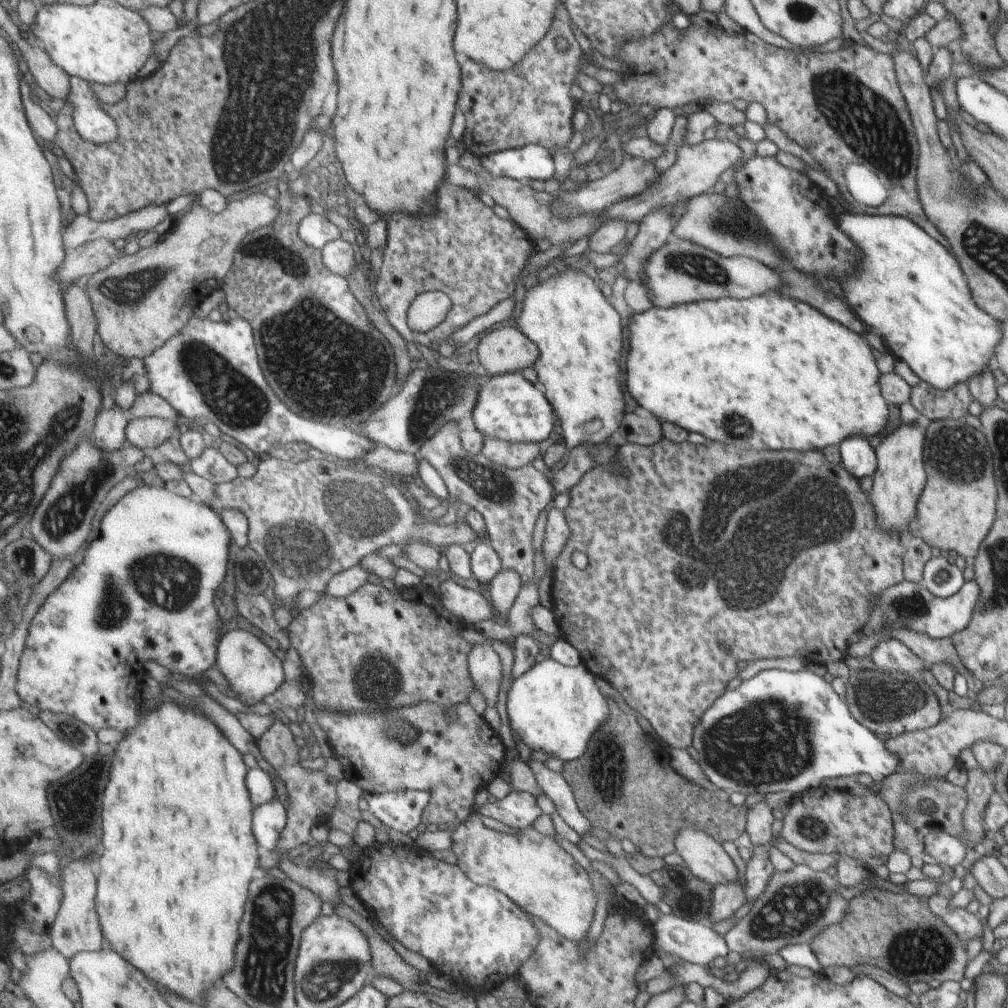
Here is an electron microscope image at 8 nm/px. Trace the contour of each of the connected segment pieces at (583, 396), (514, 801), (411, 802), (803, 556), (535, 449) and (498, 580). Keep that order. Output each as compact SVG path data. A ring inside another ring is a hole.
M565 262L565 265L567 266L565 273L557 274L533 288L527 286L522 300L521 314L517 318L517 326L540 349L540 356L533 365L535 376L545 388L544 396L556 415L564 444L572 449L578 444L603 443L605 436L613 434L619 426L619 418L625 406L621 382L619 382L621 380L619 358L621 358L623 338L621 338L621 322L617 312L605 302L605 298L595 288L595 284L591 284L587 274L579 274L579 271L572 272L569 262Z
M511 790L505 797L496 799L495 802L483 803L480 806L480 814L488 816L503 826L520 830L530 826L531 822L541 814L541 810L535 804L533 796Z
M425 791L363 792L368 812L383 825L406 834L421 822L422 810L429 801Z
M667 439L652 445L623 441L617 448L614 461L610 460L600 467L589 469L568 490L569 502L561 512L564 514L569 534L551 568L549 602L561 637L577 650L583 666L617 690L623 702L631 710L641 714L653 728L654 735L671 748L684 749L690 746L694 723L725 692L727 682L737 674L739 660L741 662L789 660L790 656L795 656L801 661L823 666L832 661L843 660L849 652L850 644L853 644L853 636L865 634L874 598L883 596L888 587L905 580L903 578L905 541L901 540L901 535L892 531L881 531L878 528L868 494L861 494L857 486L858 480L846 473L840 463L831 465L819 452L757 454L757 452L735 450L733 446L723 446L717 442L694 445L686 440L672 443ZM767 454L769 458L771 454L775 458L769 460ZM623 468L627 470L627 478L622 473ZM681 536L683 540L689 542L691 552L677 552L675 542L679 542ZM573 552L581 552L585 556L587 566L583 570L577 569L571 563ZM725 644L728 645L727 650L721 648Z
M486 437L480 456L489 459L494 465L518 469L531 465L540 454L538 443L508 443L499 439Z
M500 569L490 580L490 584L488 596L496 614L499 614L502 620L509 619L509 608L522 585L519 573L515 569Z

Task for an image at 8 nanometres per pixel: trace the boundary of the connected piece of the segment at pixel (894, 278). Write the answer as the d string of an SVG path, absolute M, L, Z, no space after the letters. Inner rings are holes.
M845 213L841 216L841 228L845 228L851 240L861 244L861 272L845 280L841 290L849 304L857 308L860 320L873 328L895 359L905 362L913 374L937 390L967 384L970 379L993 369L997 346L1002 340L1000 324L977 308L959 263L940 241L899 215Z

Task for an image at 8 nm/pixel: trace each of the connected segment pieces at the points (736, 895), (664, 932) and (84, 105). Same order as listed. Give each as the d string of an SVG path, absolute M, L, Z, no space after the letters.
M739 881L716 884L711 888L711 907L708 914L710 924L714 920L728 918L743 902L744 888Z
M661 912L657 914L657 920L653 924L655 932L654 946L657 954L671 954L685 960L685 963L694 965L703 965L704 967L711 964L715 958L727 956L728 946L725 944L723 935L717 935L703 922L684 920L678 913Z
M72 76L72 90L66 102L76 108L74 119L78 131L97 144L112 143L119 134L118 124L109 111L103 110L101 100L90 84L80 76Z

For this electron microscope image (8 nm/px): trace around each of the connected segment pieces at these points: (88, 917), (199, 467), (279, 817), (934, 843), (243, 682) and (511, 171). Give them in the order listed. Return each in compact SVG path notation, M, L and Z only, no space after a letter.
M93 853L87 856L81 856L81 858L73 859L65 867L65 872L59 874L59 883L63 889L63 899L57 915L53 918L53 922L47 932L51 940L53 940L53 949L66 956L68 959L72 959L76 954L80 952L99 952L105 947L104 932L101 928L100 916L96 909L96 894L98 891L98 856Z
M206 448L205 452L192 460L191 470L216 485L234 481L240 476L238 467L233 466L220 449Z
M278 797L255 808L253 828L263 852L273 851L281 842L287 823L285 810Z
M931 831L922 836L924 861L932 862L941 868L953 867L964 857L965 843L943 831Z
M234 630L222 637L218 645L217 665L229 683L227 688L238 694L240 702L247 706L255 704L285 684L285 668L279 656L259 636L245 630Z
M537 145L518 149L505 149L489 156L479 156L482 168L494 177L516 181L548 180L553 174L553 159L550 150Z

